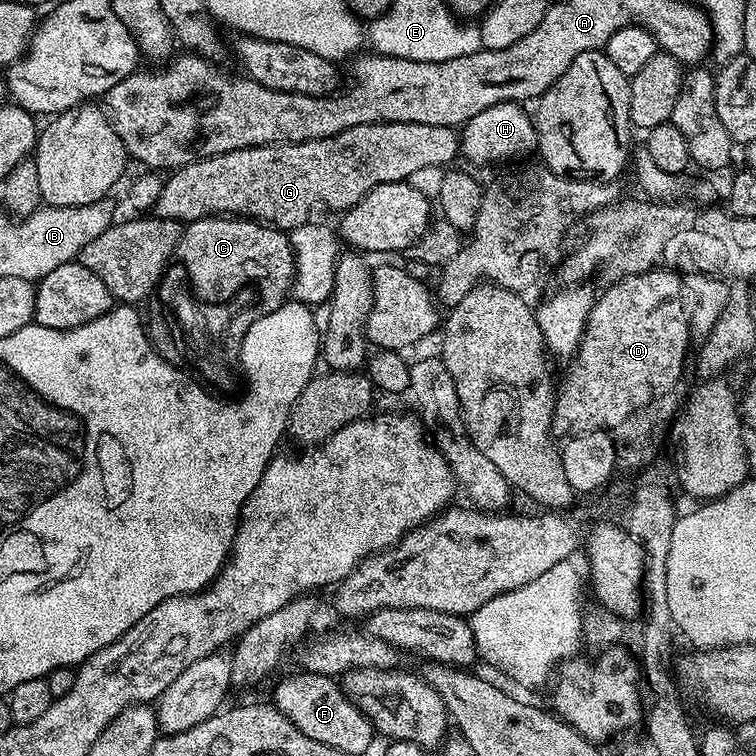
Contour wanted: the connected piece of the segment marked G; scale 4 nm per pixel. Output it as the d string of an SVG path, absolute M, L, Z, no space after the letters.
M390 122L389 124L363 124L362 126L354 126L350 130L342 130L338 134L334 134L330 138L322 138L321 140L307 140L301 144L267 144L261 148L243 148L242 150L230 150L226 154L218 154L217 156L208 156L205 160L195 160L189 164L184 164L180 168L175 169L171 173L170 178L167 177L161 186L161 196L157 198L154 212L159 219L162 220L179 220L181 222L191 222L193 220L201 220L207 216L215 216L217 214L231 214L249 220L258 220L266 224L271 224L273 228L281 230L291 230L309 223L313 219L312 216L319 208L340 208L339 210L347 210L356 205L366 194L370 194L370 190L374 190L383 184L390 182L398 182L399 180L407 181L410 174L424 169L426 166L438 166L444 168L451 162L455 156L461 155L461 133L455 128L447 128L446 126L426 126L418 122Z

